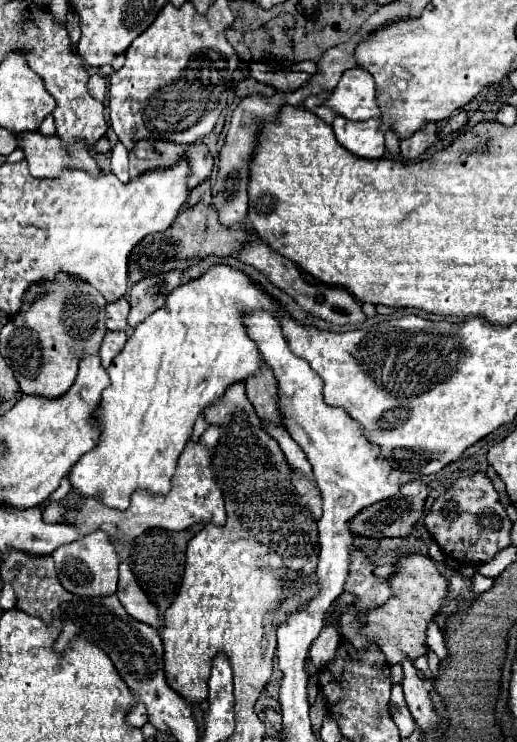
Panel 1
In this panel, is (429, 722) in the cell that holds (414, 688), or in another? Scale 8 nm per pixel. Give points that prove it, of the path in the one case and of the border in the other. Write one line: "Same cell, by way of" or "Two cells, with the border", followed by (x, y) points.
Same cell, by way of (426, 709)

